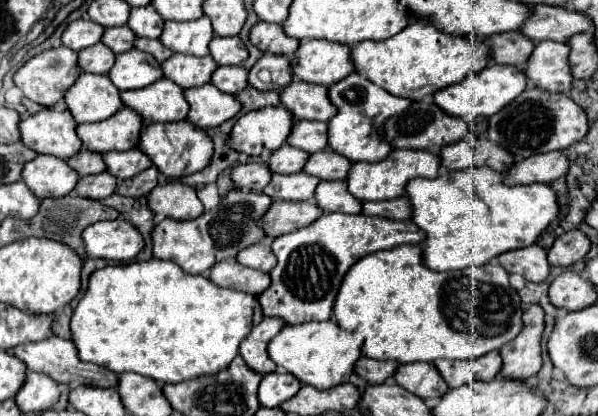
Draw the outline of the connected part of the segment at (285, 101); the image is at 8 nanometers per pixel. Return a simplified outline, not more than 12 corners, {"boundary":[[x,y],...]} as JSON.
{"boundary":[[293,80],[281,104],[297,120],[331,118],[327,88]]}

